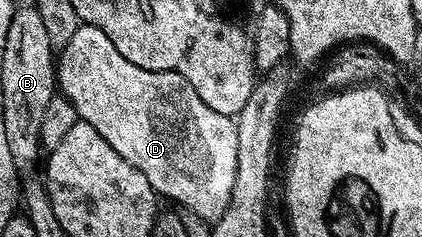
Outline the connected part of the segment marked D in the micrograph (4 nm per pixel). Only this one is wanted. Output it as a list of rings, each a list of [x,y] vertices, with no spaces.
[[[83,23],[77,29],[77,33],[73,33],[73,37],[69,37],[69,45],[65,45],[58,52],[57,87],[65,98],[70,99],[82,122],[93,125],[93,129],[97,129],[97,133],[101,133],[101,137],[105,137],[105,141],[109,141],[109,145],[113,145],[113,149],[117,149],[117,153],[121,153],[121,157],[125,157],[125,161],[129,161],[129,165],[133,165],[137,169],[141,169],[141,173],[145,173],[145,181],[149,181],[156,196],[163,198],[164,195],[165,198],[179,203],[175,205],[180,208],[193,209],[193,213],[197,213],[197,217],[208,221],[216,221],[222,217],[229,205],[230,197],[233,196],[233,185],[237,176],[238,125],[232,116],[216,113],[215,110],[209,109],[209,105],[205,105],[205,101],[201,101],[201,97],[197,97],[197,89],[193,89],[193,85],[189,85],[189,81],[185,77],[181,77],[181,73],[150,71],[133,65],[133,61],[125,61],[125,57],[121,57],[121,53],[117,53],[117,45],[113,45],[113,41],[109,41],[109,37],[105,37],[105,33],[101,33],[101,29]]]

